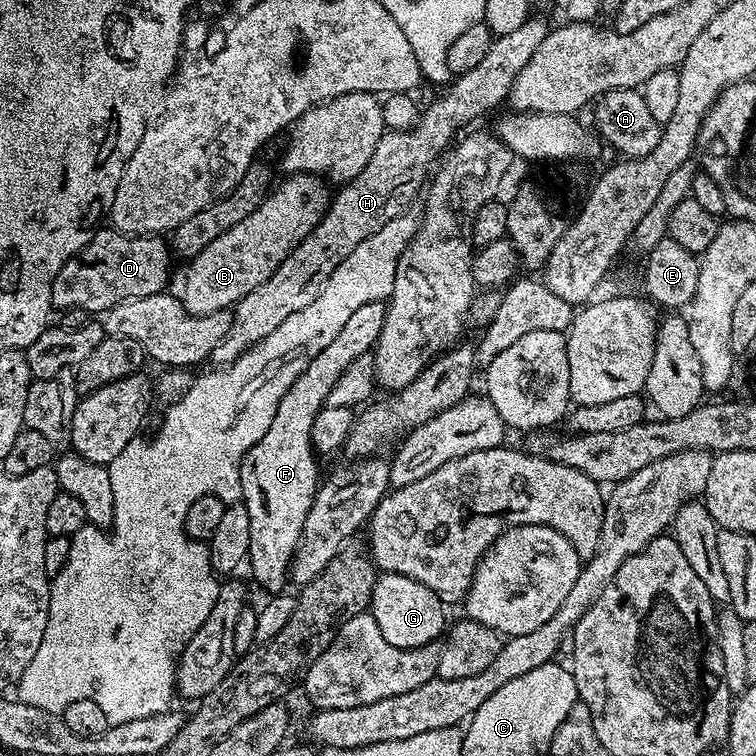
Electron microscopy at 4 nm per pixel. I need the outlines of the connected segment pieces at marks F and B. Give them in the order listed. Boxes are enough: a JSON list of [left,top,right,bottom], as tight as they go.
[[240,301,387,594],[182,173,332,316]]

